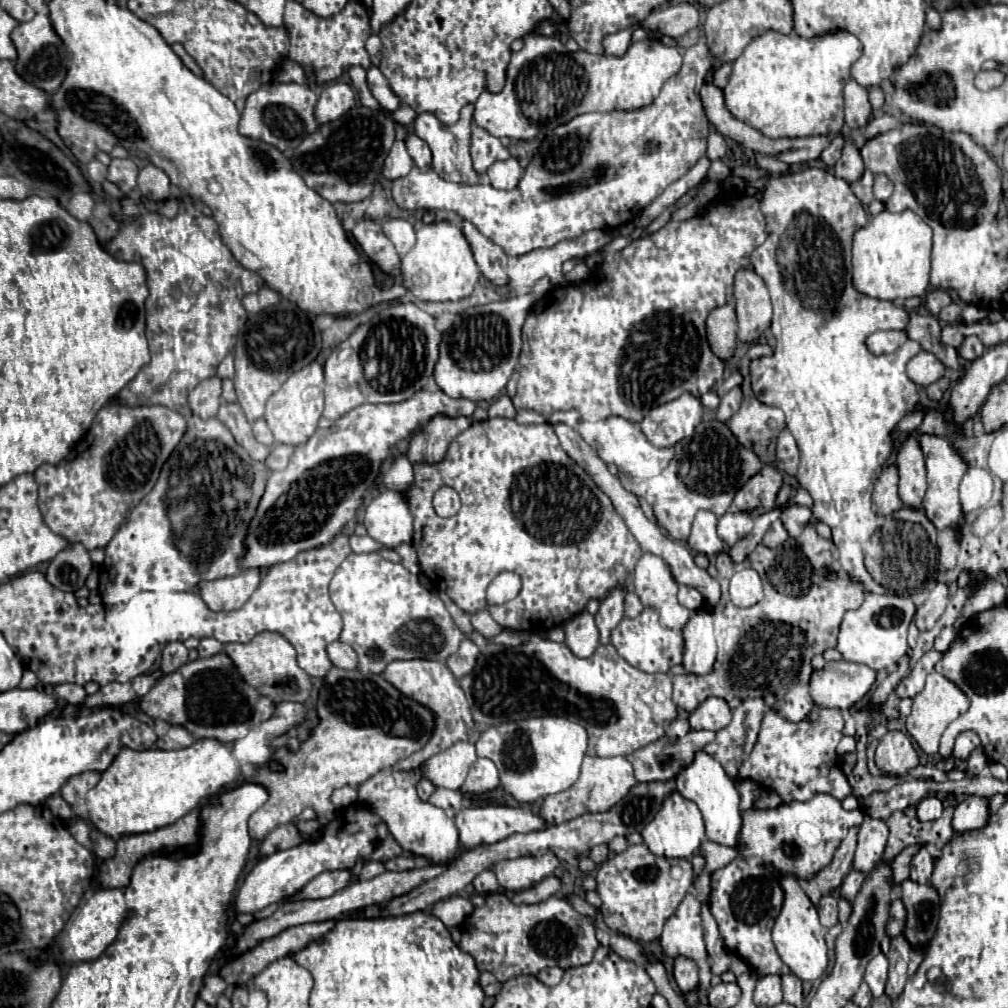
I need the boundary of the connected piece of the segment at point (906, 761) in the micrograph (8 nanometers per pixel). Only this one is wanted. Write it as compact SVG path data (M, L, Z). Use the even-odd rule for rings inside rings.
M889 731L879 741L879 747L875 751L875 763L883 773L901 777L909 769L919 765L919 757L905 733Z

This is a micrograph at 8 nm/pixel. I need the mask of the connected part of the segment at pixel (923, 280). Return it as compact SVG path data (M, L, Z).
M881 211L853 235L852 283L863 295L875 299L923 297L929 287L931 227L913 211Z

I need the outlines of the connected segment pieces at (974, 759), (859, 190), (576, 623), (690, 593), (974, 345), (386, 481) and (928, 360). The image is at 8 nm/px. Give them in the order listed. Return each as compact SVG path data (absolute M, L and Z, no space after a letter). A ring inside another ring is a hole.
M977 747L975 751L971 751L971 755L967 759L967 773L969 775L979 775L985 767L987 767L987 757L983 755L983 749Z
M865 171L859 181L851 183L851 189L853 189L855 197L863 203L863 207L867 207L873 201L873 173Z
M579 613L565 623L565 645L573 655L585 659L591 657L599 645L599 631L595 627L595 617L591 613Z
M679 585L679 603L689 609L689 611L697 611L703 607L703 597L699 591L695 591L693 587L687 585Z
M967 337L967 339L965 339L965 343L963 343L957 351L959 351L959 355L961 355L963 359L973 361L973 359L977 359L977 357L981 357L981 355L983 355L985 347L983 347L983 343L981 343L977 337Z
M397 455L387 467L383 467L381 483L387 489L403 493L413 483L413 467L407 459L407 455Z
M921 351L917 353L909 363L907 363L907 377L921 387L927 387L935 381L939 381L945 375L945 367L943 363L939 363L939 359L935 359L935 355Z

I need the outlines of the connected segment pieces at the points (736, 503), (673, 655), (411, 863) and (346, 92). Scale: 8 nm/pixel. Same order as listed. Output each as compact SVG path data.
M765 465L757 475L753 475L735 495L729 511L749 513L753 517L763 515L775 507L775 497L783 483L782 474L773 467Z
M645 607L633 619L625 617L611 633L611 643L629 665L645 673L669 673L673 665L679 665L683 661L683 633L661 625L657 611L651 607Z
M393 857L389 861L385 861L387 871L405 871L405 869L413 869L415 867L415 859L413 857Z
M329 83L323 87L319 95L319 103L315 107L315 117L319 123L329 123L345 115L351 107L355 107L355 93L345 83Z

